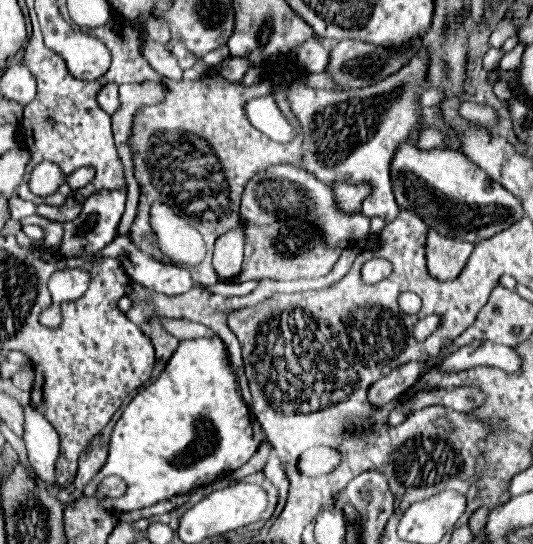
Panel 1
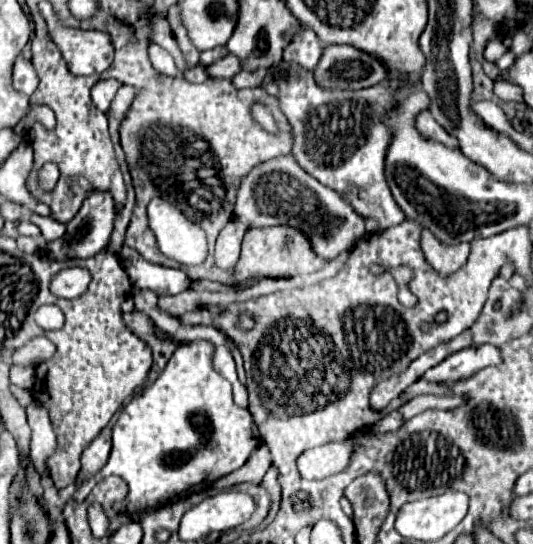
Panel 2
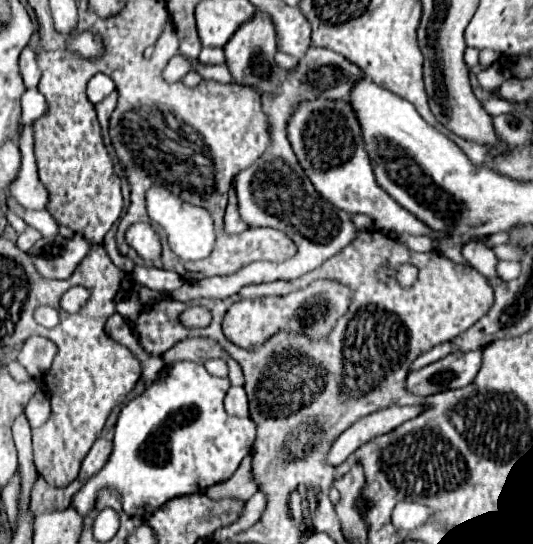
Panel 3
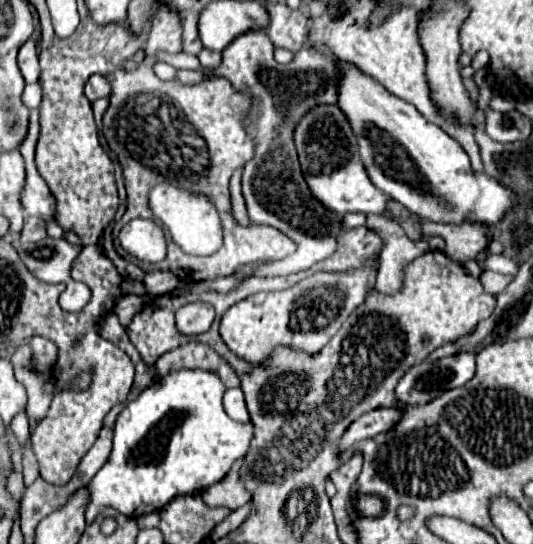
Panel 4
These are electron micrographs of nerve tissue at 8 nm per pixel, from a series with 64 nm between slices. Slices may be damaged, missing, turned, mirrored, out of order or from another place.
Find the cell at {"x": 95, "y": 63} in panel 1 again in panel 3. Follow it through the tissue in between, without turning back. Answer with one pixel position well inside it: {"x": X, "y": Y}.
{"x": 87, "y": 45}

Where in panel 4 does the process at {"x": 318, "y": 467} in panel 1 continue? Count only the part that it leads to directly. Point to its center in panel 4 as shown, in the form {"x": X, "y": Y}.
{"x": 381, "y": 420}

